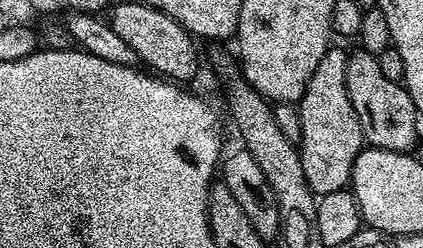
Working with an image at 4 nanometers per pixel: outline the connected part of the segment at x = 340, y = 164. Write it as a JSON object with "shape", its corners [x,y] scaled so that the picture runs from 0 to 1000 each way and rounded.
{"shape":[[[778,194],[768,226],[759,226],[749,290],[740,290],[716,391],[702,415],[716,552],[704,609],[721,685],[721,726],[747,790],[823,762],[835,661],[863,601],[858,520],[844,484],[844,452],[835,452],[835,419],[825,403],[816,339],[823,206],[792,198]]]}

